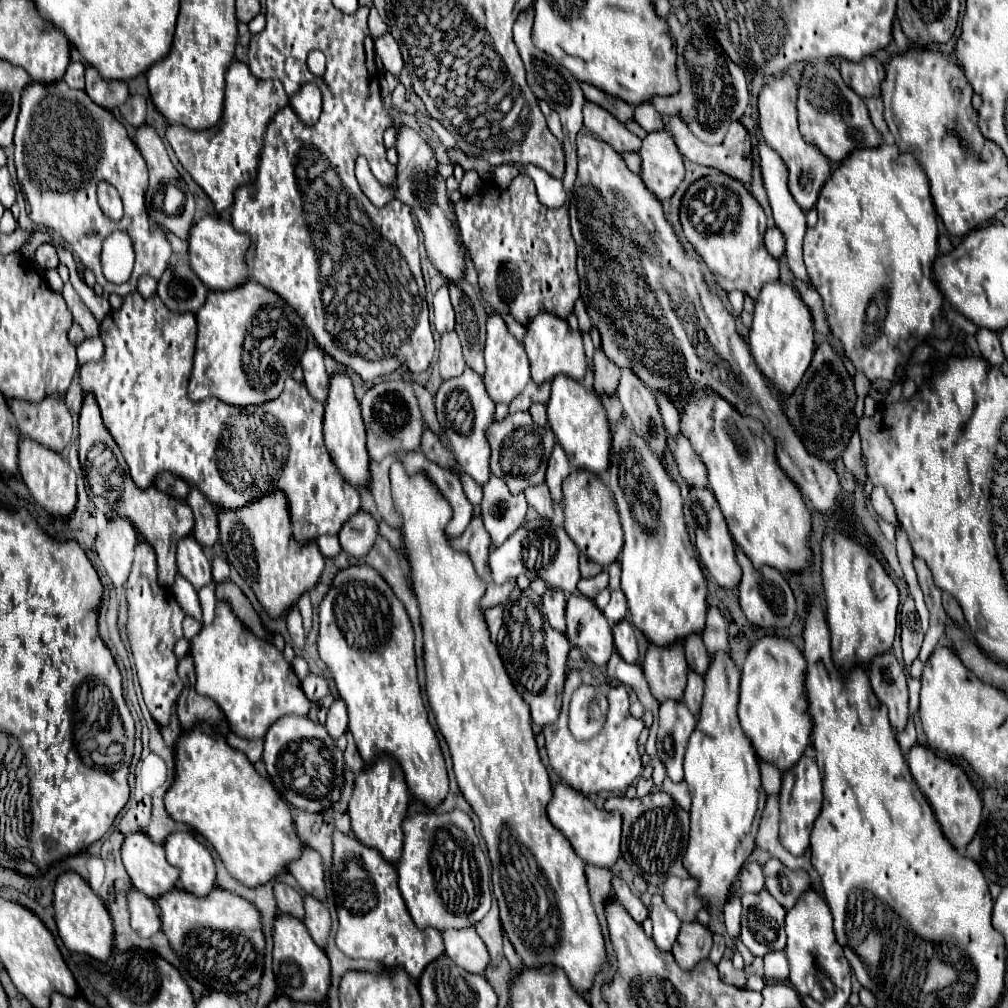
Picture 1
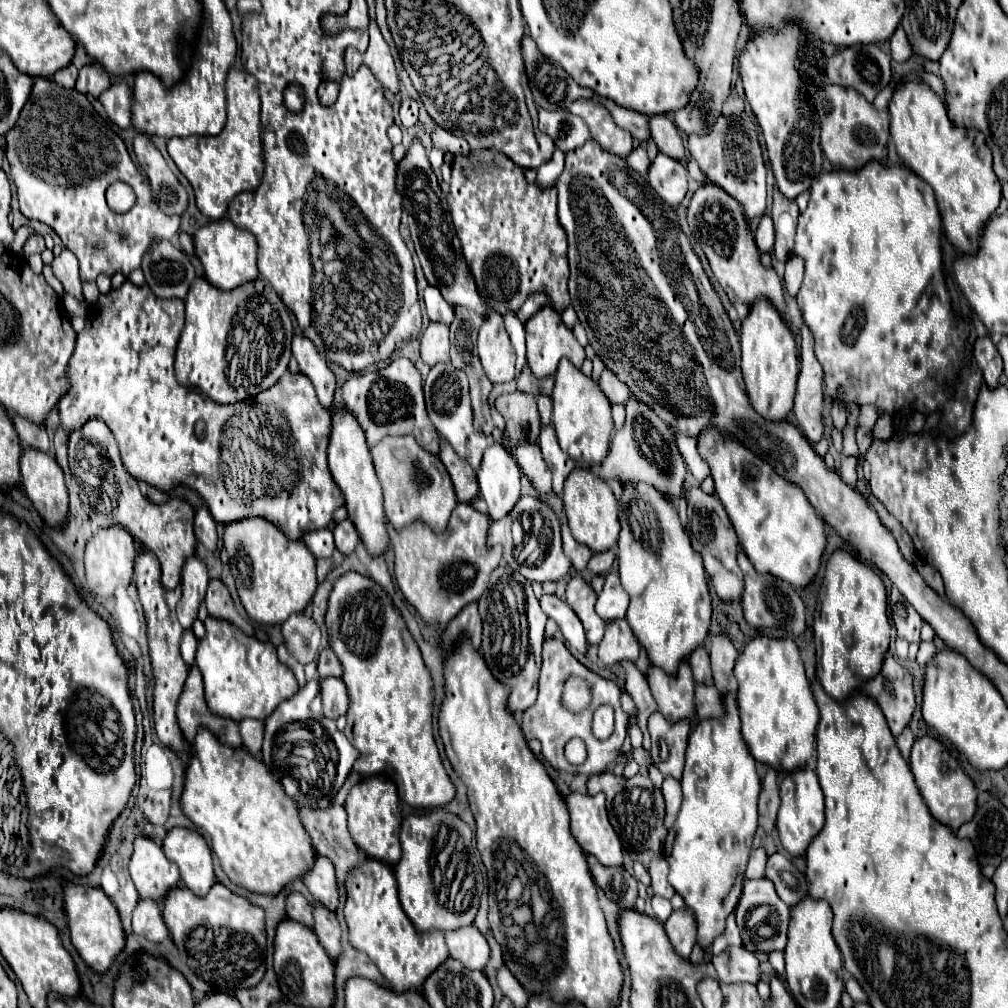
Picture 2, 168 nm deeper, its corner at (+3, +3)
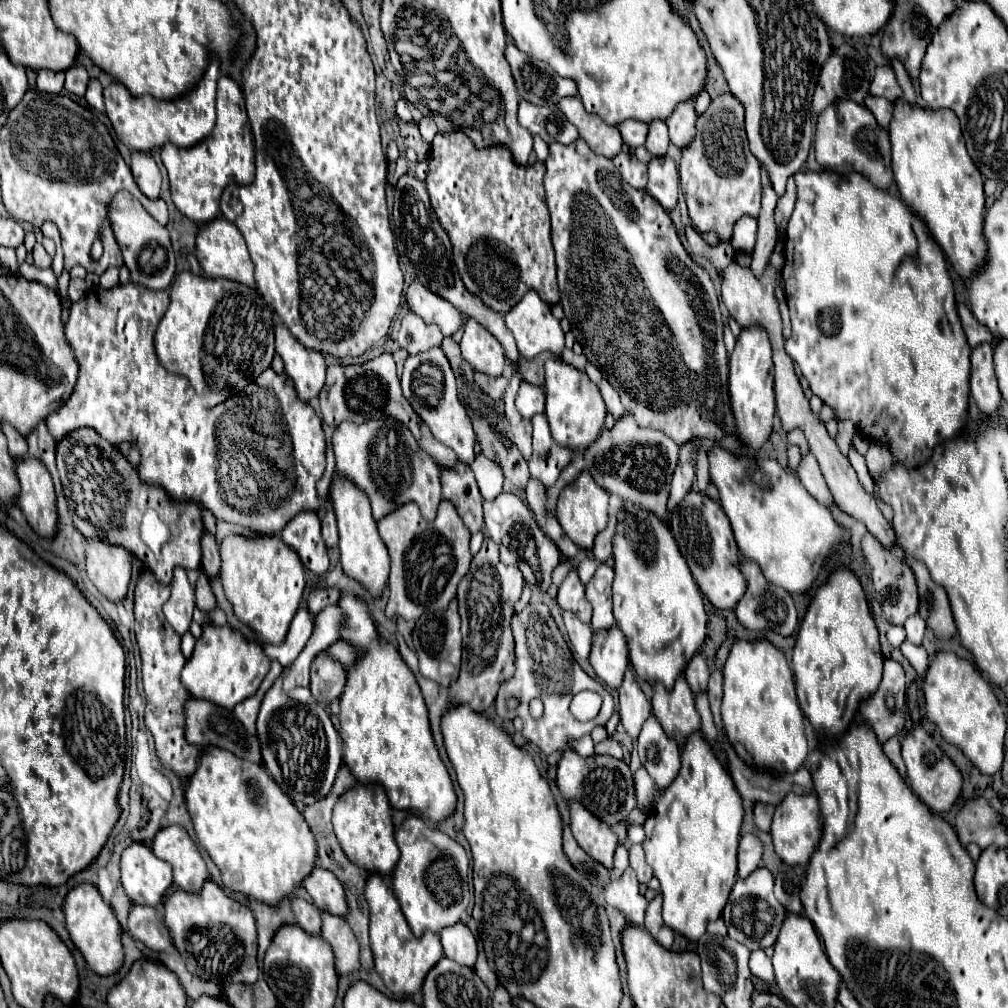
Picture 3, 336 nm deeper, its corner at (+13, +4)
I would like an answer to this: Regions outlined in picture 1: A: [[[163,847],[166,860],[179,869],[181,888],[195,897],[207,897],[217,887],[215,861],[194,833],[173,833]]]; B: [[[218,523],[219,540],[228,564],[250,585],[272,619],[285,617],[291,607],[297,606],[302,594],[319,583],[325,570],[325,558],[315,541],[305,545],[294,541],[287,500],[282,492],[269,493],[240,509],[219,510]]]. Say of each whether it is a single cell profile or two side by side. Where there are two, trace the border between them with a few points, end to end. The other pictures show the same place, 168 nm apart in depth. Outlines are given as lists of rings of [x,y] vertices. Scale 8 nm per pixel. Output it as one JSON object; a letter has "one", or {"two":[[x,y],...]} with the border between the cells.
{"A":"one","B":"one"}

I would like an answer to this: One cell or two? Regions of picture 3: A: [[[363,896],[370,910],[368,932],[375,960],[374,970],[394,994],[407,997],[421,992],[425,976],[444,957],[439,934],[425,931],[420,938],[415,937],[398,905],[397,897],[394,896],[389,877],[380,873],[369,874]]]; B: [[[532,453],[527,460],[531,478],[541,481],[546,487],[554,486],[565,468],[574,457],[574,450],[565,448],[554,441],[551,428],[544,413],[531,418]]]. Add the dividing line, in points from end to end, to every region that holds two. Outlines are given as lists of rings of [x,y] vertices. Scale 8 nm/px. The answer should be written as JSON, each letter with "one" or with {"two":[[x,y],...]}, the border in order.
{"A":"one","B":"one"}

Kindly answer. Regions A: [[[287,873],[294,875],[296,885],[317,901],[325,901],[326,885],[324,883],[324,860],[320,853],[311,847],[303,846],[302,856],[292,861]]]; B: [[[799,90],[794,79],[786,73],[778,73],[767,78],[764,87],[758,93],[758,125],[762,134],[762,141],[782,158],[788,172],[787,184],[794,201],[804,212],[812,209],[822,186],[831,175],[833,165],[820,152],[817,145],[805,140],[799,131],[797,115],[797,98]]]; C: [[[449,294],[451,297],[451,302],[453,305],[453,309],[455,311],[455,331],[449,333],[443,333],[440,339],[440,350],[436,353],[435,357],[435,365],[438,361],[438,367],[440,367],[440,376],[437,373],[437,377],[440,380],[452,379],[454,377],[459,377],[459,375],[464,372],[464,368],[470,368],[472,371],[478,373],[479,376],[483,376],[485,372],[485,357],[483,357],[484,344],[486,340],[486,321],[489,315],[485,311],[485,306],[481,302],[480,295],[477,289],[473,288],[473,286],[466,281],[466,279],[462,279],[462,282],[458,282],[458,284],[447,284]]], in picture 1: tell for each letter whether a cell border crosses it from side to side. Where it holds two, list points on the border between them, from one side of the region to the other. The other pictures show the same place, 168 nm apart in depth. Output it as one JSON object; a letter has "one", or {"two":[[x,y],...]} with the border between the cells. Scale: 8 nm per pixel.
{"A":"one","B":"one","C":{"two":[[455,331],[461,349],[467,367]]}}

